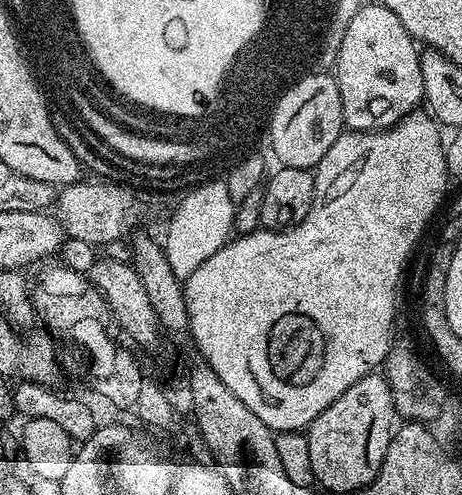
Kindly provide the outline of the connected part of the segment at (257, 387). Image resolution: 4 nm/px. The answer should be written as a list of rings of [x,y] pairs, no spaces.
[[[415,112],[404,116],[395,126],[389,126],[386,130],[371,130],[369,132],[343,132],[324,152],[324,160],[314,167],[314,199],[312,208],[308,208],[308,216],[300,220],[298,226],[291,226],[289,230],[268,230],[259,228],[250,234],[241,234],[226,243],[216,256],[210,256],[192,272],[192,276],[185,279],[184,293],[186,296],[186,308],[190,321],[190,342],[202,355],[201,361],[207,362],[228,384],[228,388],[238,399],[264,424],[269,430],[281,432],[281,430],[305,431],[310,423],[336,401],[352,384],[359,382],[365,374],[375,373],[385,363],[386,356],[391,350],[392,339],[395,337],[394,328],[396,321],[391,317],[391,307],[394,303],[394,283],[398,278],[399,267],[406,258],[406,251],[410,248],[414,238],[417,238],[419,227],[423,222],[435,221],[434,213],[442,206],[446,198],[446,147],[444,134],[439,123],[426,112]]]

